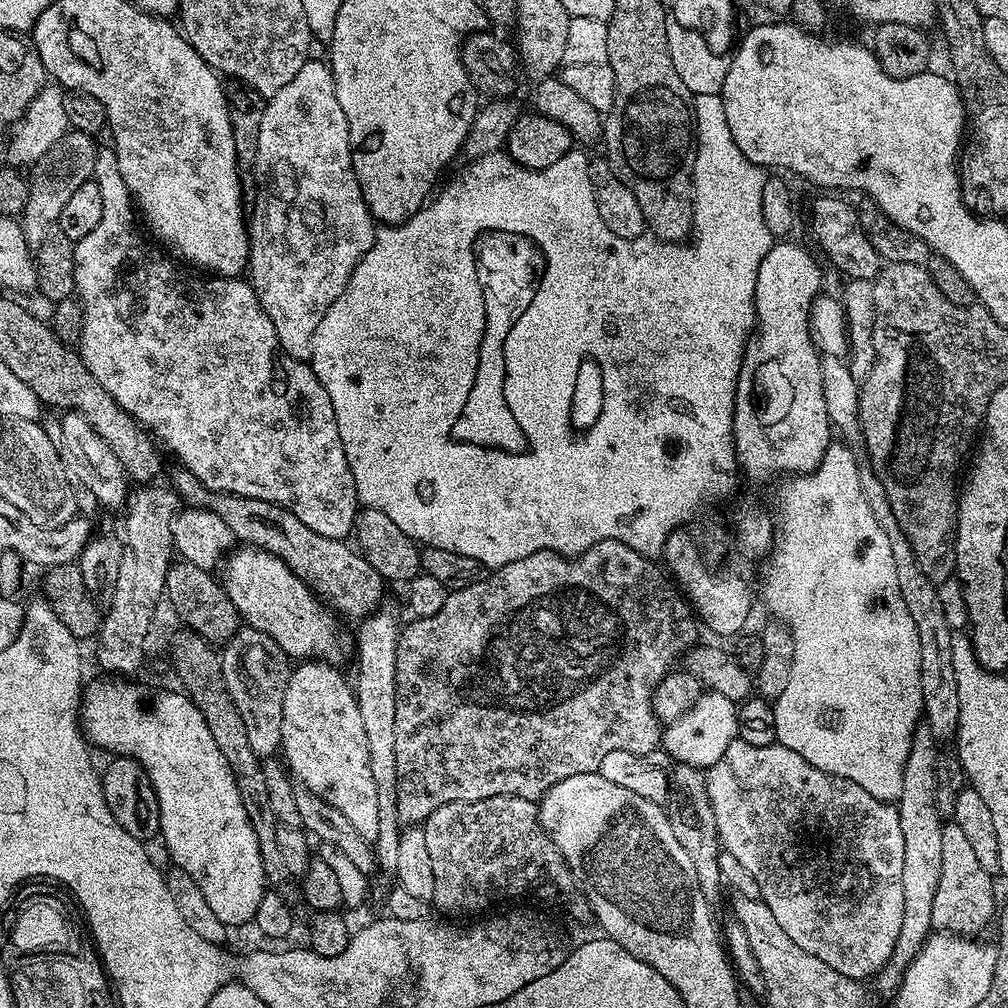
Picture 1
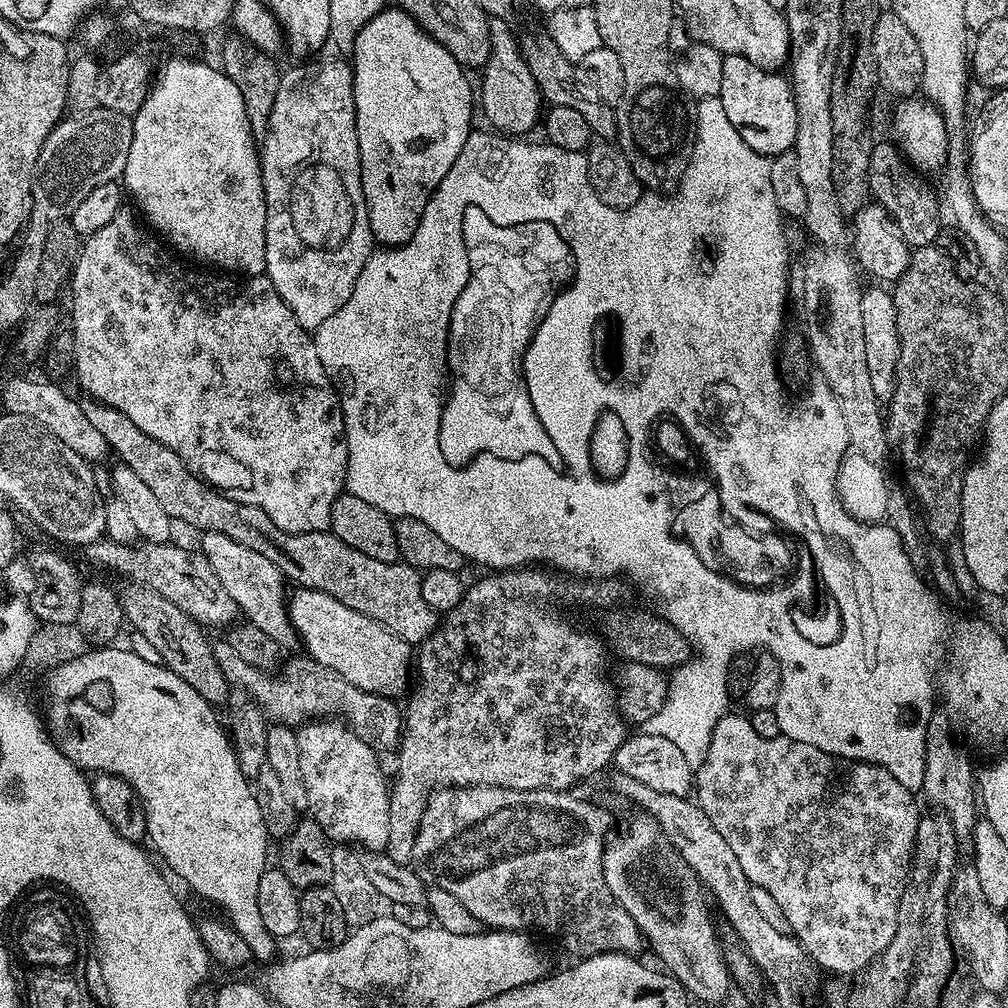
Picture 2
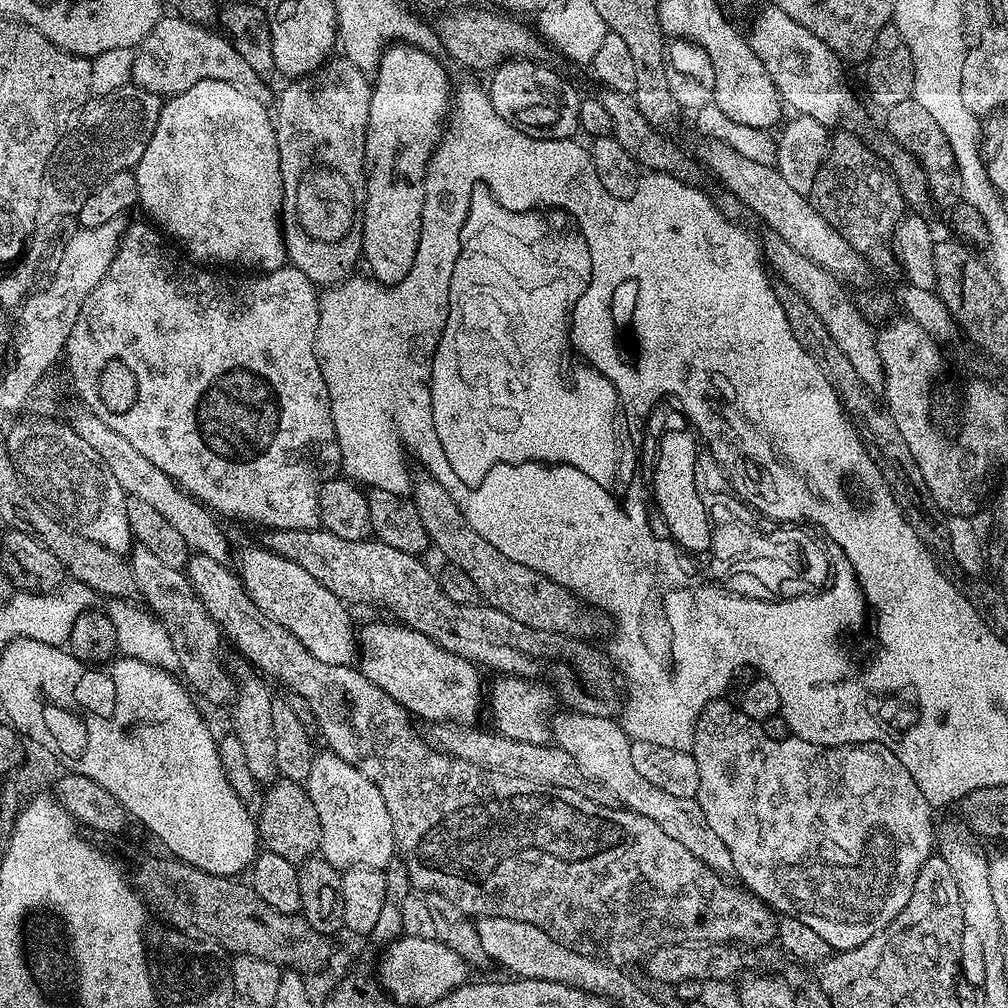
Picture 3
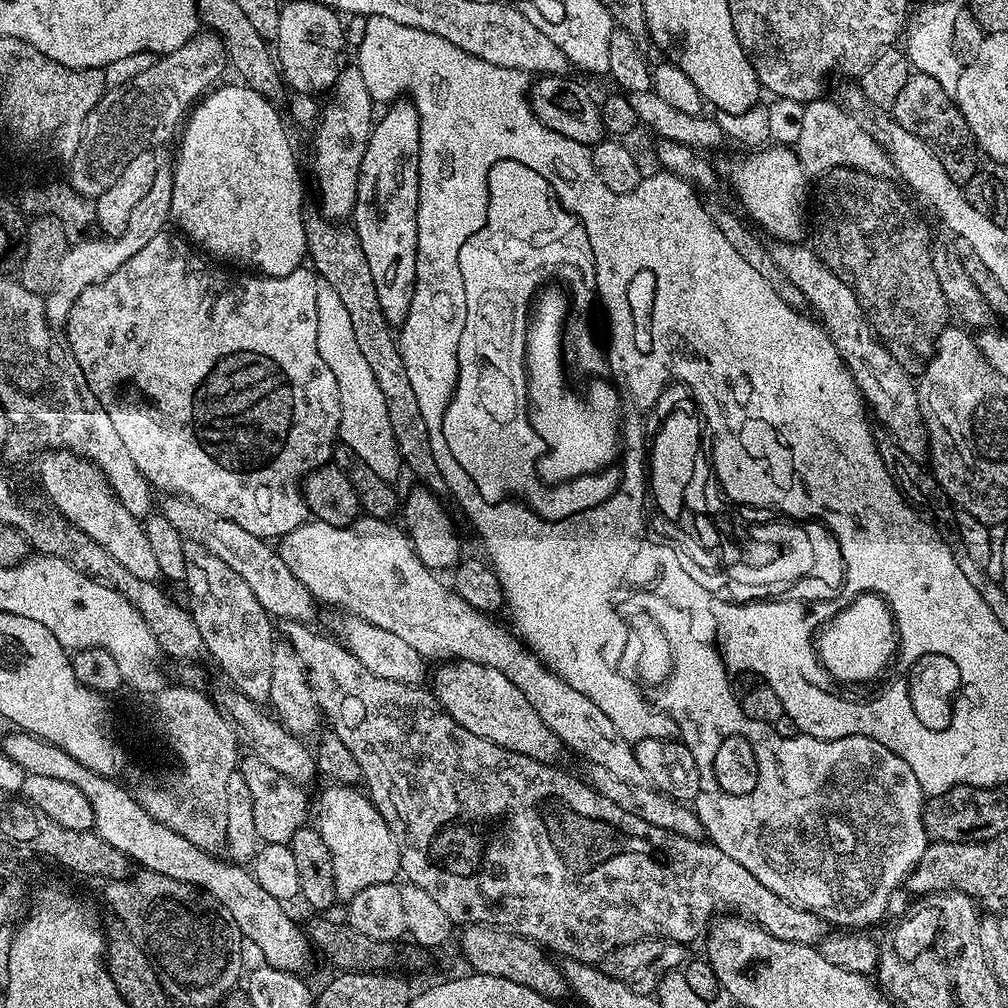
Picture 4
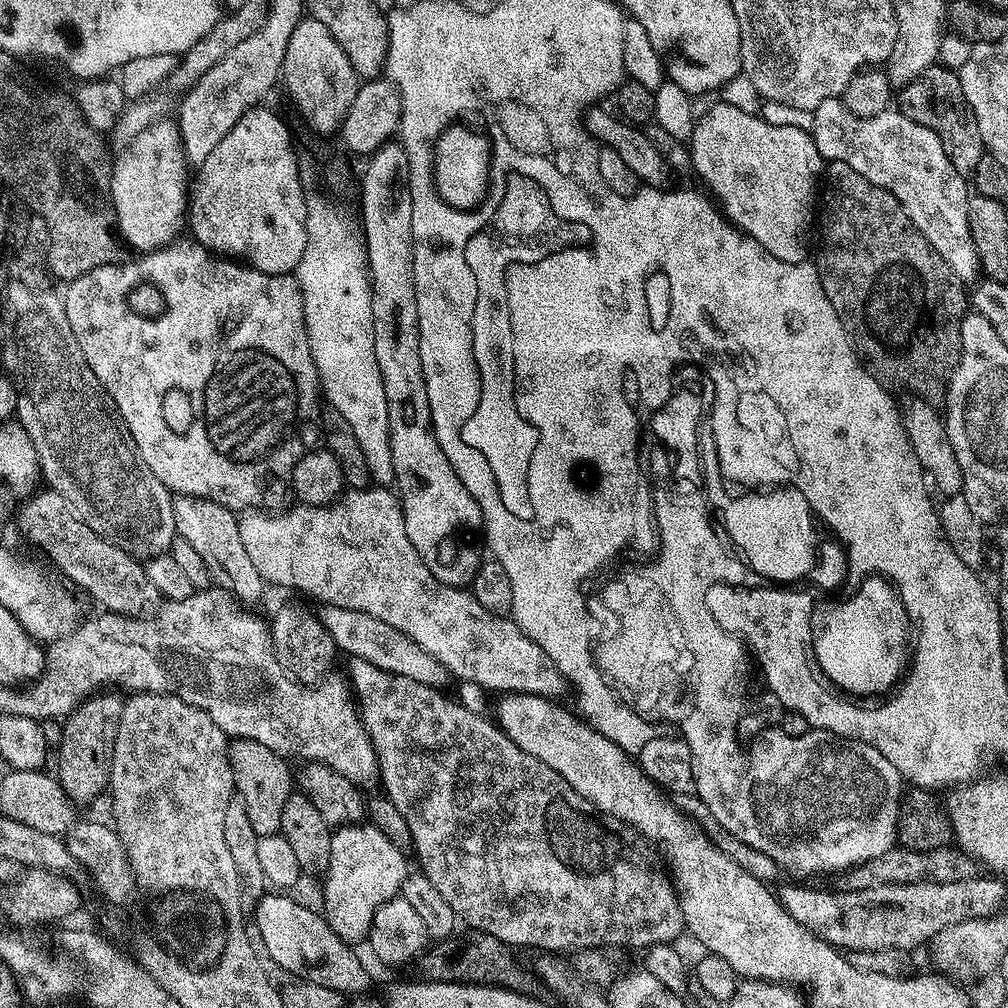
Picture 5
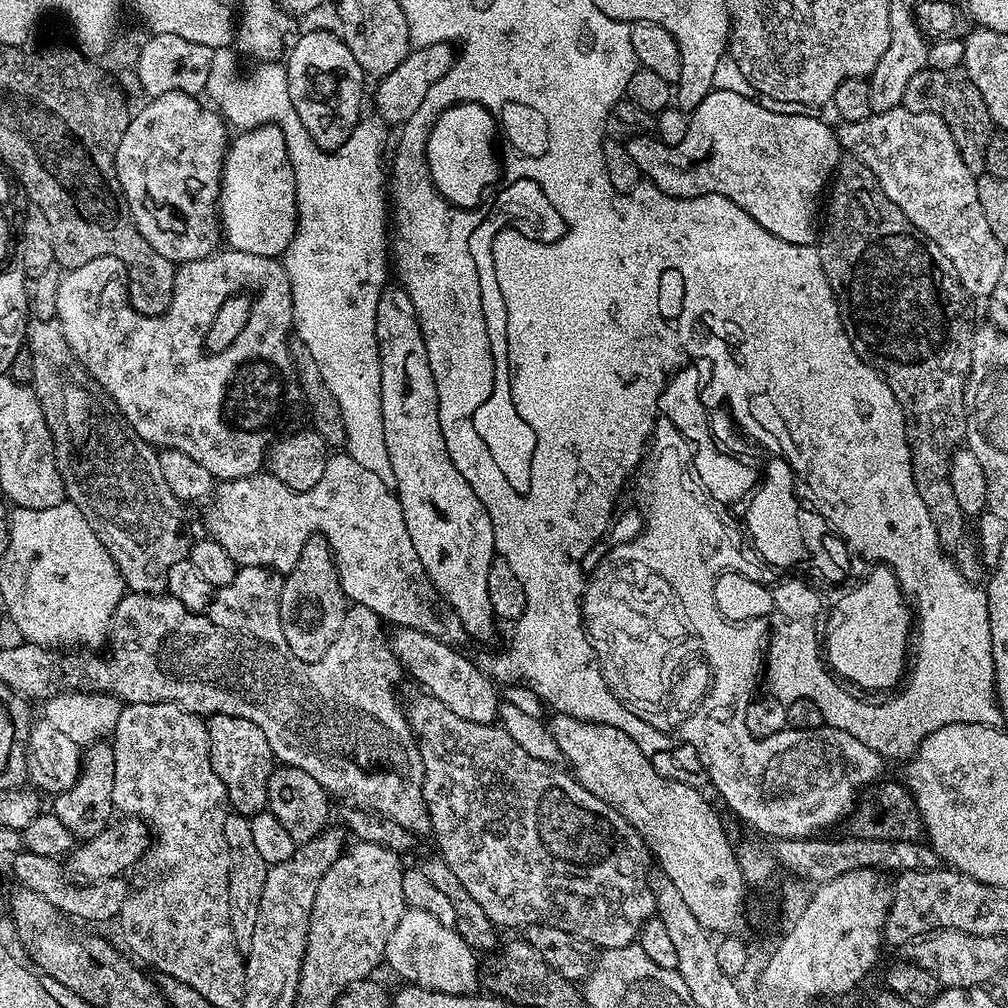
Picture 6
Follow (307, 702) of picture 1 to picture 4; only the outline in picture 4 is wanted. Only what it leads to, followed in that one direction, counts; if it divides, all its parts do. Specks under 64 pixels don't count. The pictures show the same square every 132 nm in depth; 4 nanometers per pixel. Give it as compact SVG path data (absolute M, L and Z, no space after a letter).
M332 784L320 796L320 824L318 830L322 834L322 842L330 849L330 858L334 858L334 886L337 897L347 902L358 894L358 890L366 890L366 886L391 884L401 875L400 843L396 840L391 826L382 818L382 814L373 806L371 800L359 787L350 784Z

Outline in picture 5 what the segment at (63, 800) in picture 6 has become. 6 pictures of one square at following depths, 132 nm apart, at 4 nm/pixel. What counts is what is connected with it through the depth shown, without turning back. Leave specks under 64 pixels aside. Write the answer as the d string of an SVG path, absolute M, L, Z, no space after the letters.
M97 690L86 696L69 716L63 717L64 729L60 732L60 745L56 748L54 775L62 790L66 790L66 794L77 805L88 804L103 792L105 795L108 788L108 770L112 767L114 738L124 702L125 697L119 691Z

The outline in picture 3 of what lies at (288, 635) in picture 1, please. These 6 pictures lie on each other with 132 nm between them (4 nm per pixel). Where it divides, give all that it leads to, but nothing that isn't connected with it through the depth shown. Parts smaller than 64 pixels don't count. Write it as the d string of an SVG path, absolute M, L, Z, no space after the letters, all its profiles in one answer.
M388 622L392 624L368 624L365 628L361 627L358 632L358 667L360 672L370 678L370 682L374 682L374 686L378 686L386 694L390 694L392 698L401 704L407 711L416 718L421 716L427 722L447 722L449 724L463 724L472 726L477 723L476 715L482 712L482 688L480 692L480 675L481 669L470 663L466 658L462 658L458 654L454 654L450 650L446 650L442 646L438 646L438 642L434 642L430 638L426 638L426 634L418 634L418 630L413 628L405 628L399 622Z

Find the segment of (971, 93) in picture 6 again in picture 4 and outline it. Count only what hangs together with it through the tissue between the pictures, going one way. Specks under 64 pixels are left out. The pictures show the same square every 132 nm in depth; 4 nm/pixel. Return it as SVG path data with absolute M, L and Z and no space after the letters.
M913 71L909 75L906 86L902 86L898 98L894 98L890 116L898 126L902 126L902 130L926 142L926 146L936 155L938 162L942 162L942 170L950 174L954 183L963 186L972 175L978 172L978 166L976 166L978 149L970 126L957 108L949 89L934 78L930 78L930 74Z

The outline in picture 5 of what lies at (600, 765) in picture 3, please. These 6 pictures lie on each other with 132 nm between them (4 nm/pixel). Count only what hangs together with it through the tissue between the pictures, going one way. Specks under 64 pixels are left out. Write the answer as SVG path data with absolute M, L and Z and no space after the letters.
M369 486L367 488L352 488L351 490L345 491L340 499L334 500L330 504L297 503L295 507L296 508L290 509L289 512L277 511L275 514L268 510L248 510L239 517L242 546L246 546L246 554L250 554L250 562L254 562L254 566L258 566L258 574L264 577L269 585L281 584L282 587L293 588L296 592L309 592L314 599L320 600L319 603L321 605L333 604L334 606L342 606L350 610L365 612L374 618L378 618L382 622L386 622L390 626L394 626L401 631L402 634L406 634L412 639L414 643L417 643L422 650L428 651L442 666L447 668L447 671L451 673L453 677L456 675L457 681L469 680L470 682L476 682L494 694L525 692L526 694L534 694L535 696L545 696L548 700L556 700L560 698L560 695L562 695L564 691L569 691L569 681L560 673L556 663L549 658L546 650L542 650L542 646L538 646L538 642L531 640L531 638L518 627L515 620L509 618L507 615L486 610L486 606L482 606L482 602L478 602L471 591L438 582L438 578L434 578L434 574L430 574L430 570L426 566L423 558L418 554L414 542L410 542L410 538L406 532L406 522L404 521L404 506L400 503L399 495L397 495L391 487Z

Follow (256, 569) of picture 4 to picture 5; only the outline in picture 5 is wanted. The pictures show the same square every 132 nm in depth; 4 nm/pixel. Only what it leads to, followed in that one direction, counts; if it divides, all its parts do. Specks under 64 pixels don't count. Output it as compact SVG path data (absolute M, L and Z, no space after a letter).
M333 604L323 605L322 611L324 613L319 613L318 618L343 655L346 653L351 659L370 662L371 665L378 666L379 669L413 678L414 681L432 687L441 687L445 678L448 678L447 668L394 626L390 626L365 612L350 610Z

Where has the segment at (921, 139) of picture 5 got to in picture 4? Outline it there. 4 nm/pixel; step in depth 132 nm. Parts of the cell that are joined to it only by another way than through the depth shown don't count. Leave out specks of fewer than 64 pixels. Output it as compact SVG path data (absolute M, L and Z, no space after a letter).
M817 98L804 104L805 114L802 117L802 130L794 145L794 151L807 175L819 178L834 168L857 168L871 176L893 175L892 160L884 147L878 143L875 135L868 132L855 120L853 113L847 107L834 104L825 98Z

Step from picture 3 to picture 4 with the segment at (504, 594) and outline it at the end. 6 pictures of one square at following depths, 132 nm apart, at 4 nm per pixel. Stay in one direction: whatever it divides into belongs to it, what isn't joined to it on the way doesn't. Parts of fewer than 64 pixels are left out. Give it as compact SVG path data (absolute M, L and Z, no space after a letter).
M309 215L304 221L308 243L307 259L317 277L323 283L329 284L338 294L346 306L347 313L350 314L351 325L354 326L354 341L373 370L378 389L385 398L390 427L403 467L408 472L412 471L420 479L417 481L428 491L443 493L446 485L444 476L438 470L434 450L430 446L430 430L426 430L422 406L418 406L418 398L414 398L414 386L410 386L410 378L406 375L406 366L402 362L400 345L394 335L393 325L386 322L386 314L382 314L382 306L378 306L378 290L374 290L374 274L370 274L366 250L362 250L362 242L351 227L341 226L323 215L315 215Z

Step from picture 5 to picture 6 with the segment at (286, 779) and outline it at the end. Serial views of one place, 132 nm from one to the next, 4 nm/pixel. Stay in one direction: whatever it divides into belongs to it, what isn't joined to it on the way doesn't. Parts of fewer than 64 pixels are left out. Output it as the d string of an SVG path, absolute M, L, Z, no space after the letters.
M230 714L209 716L206 723L210 734L210 762L214 766L214 774L218 774L218 778L222 778L222 786L226 786L229 805L243 816L257 816L267 809L268 787L274 767L274 757L270 750L270 742L266 742L266 734L262 734L262 730L254 722Z

